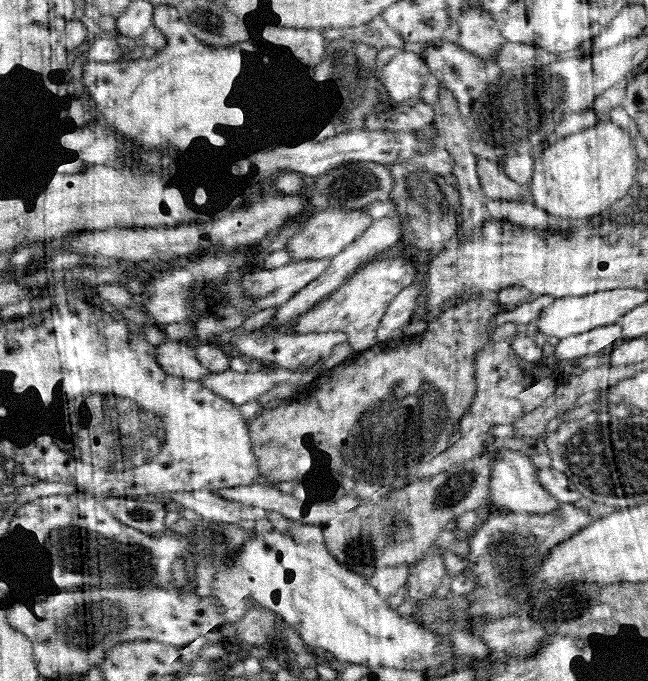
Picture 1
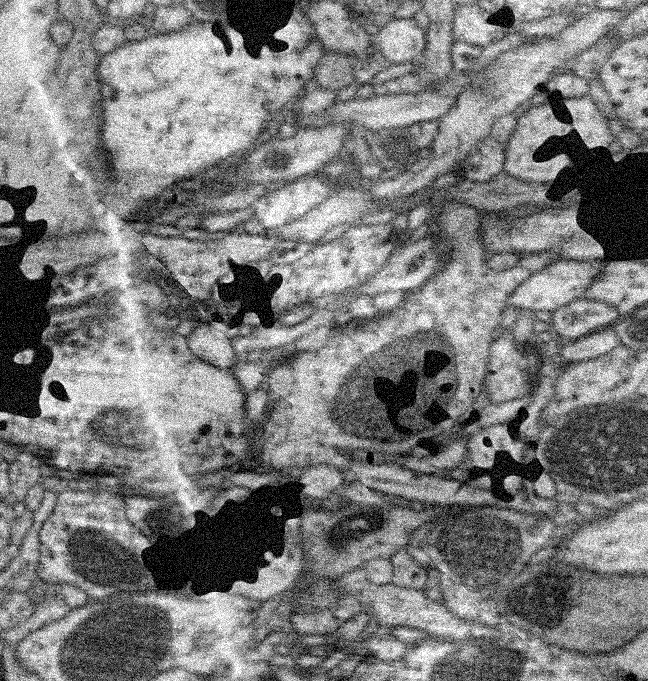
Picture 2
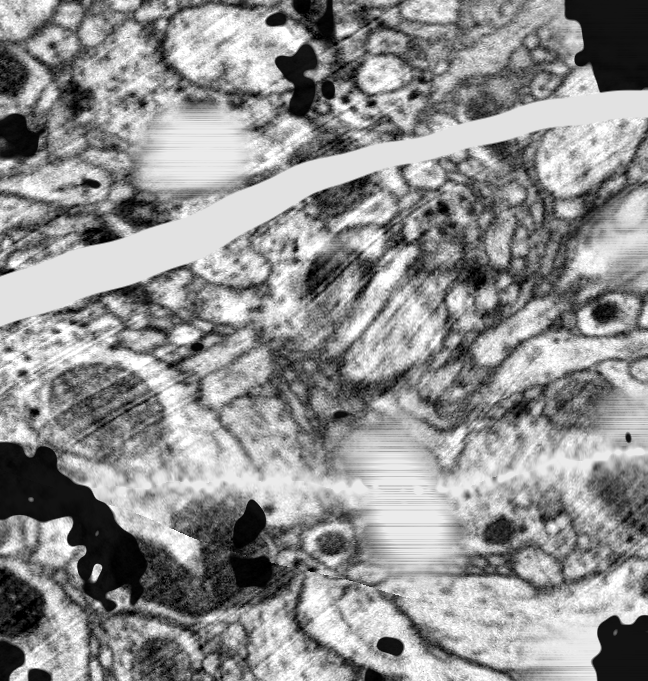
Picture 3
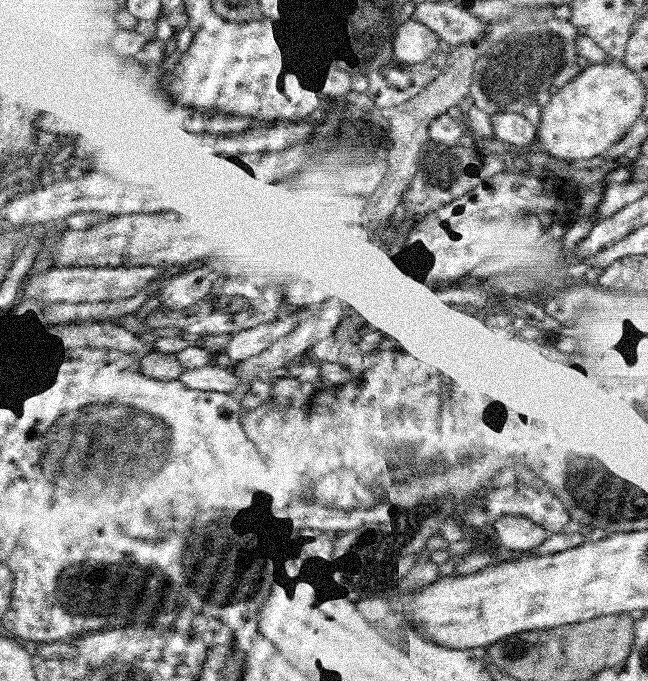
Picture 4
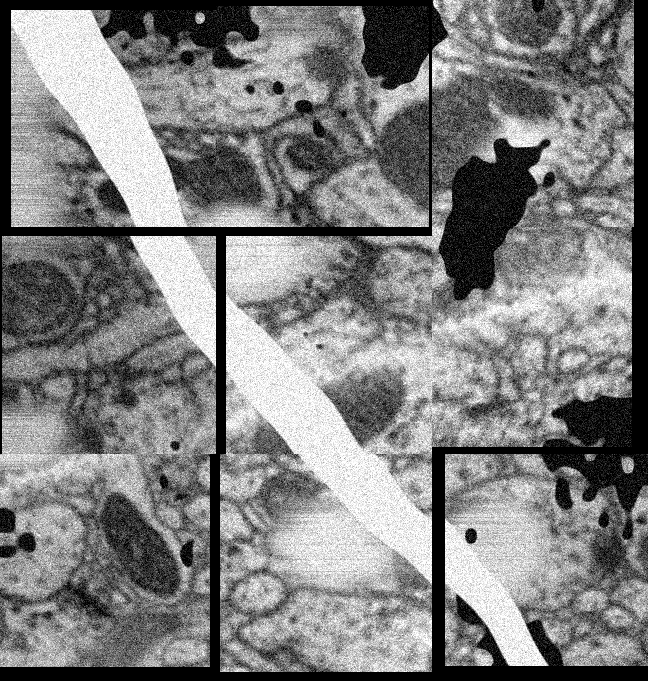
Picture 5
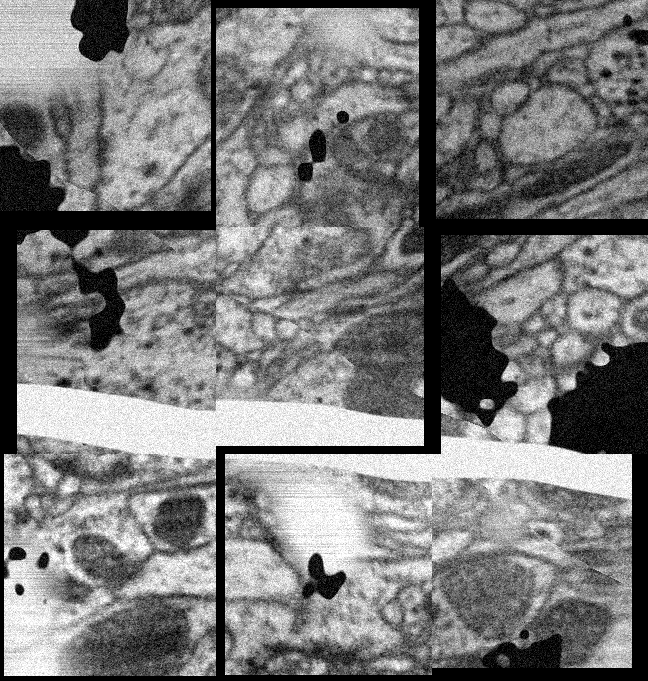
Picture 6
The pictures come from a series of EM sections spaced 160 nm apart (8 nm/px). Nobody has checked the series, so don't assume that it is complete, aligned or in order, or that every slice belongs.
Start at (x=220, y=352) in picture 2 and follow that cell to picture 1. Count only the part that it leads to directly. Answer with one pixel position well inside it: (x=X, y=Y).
(x=177, y=359)

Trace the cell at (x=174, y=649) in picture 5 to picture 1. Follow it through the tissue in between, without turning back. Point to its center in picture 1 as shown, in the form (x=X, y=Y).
(x=421, y=16)

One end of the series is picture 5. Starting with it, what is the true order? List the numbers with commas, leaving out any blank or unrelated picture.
5, 3, 4, 1, 2, 6

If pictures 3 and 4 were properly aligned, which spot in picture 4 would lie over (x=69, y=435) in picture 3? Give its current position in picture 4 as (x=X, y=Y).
(x=62, y=493)

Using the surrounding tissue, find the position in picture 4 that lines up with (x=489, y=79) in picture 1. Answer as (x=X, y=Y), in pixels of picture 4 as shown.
(x=491, y=38)

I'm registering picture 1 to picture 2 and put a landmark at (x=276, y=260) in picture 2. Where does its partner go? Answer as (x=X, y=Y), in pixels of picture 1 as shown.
(x=290, y=299)

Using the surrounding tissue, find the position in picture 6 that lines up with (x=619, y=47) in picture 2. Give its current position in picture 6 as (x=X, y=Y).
(x=613, y=29)

